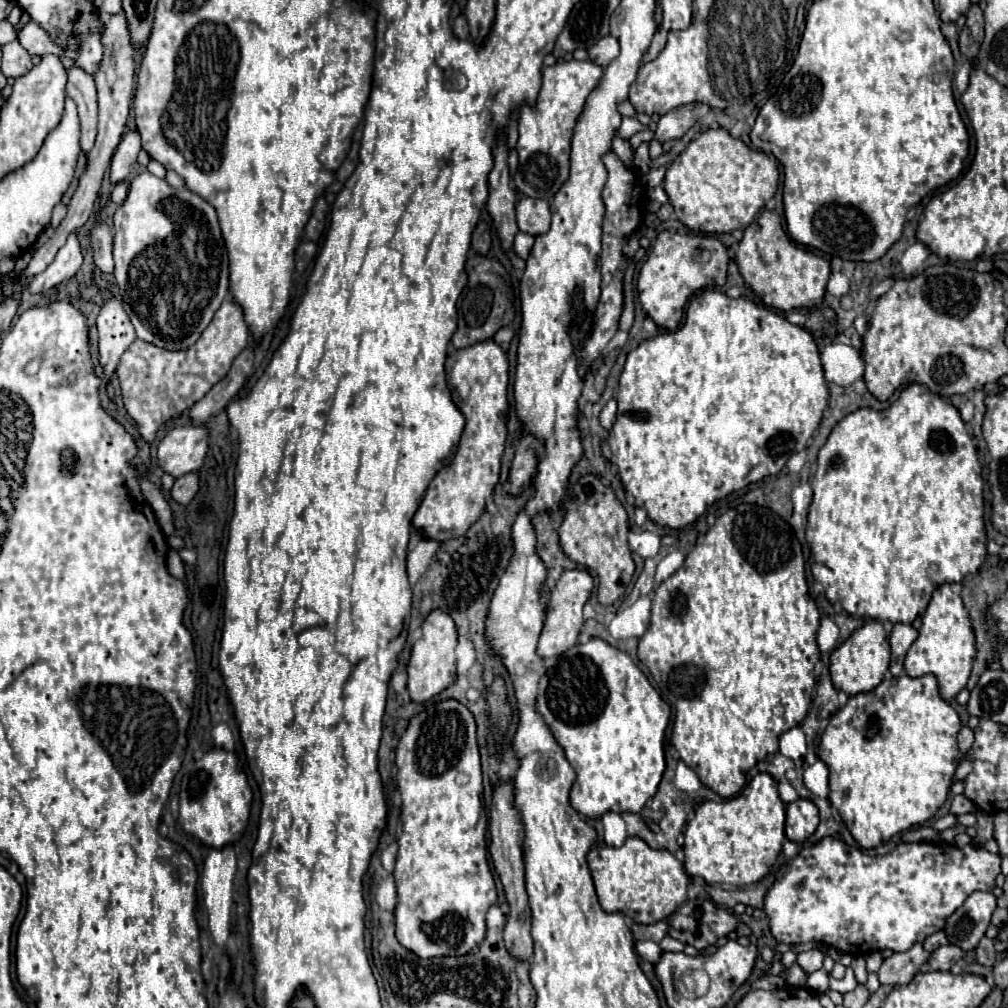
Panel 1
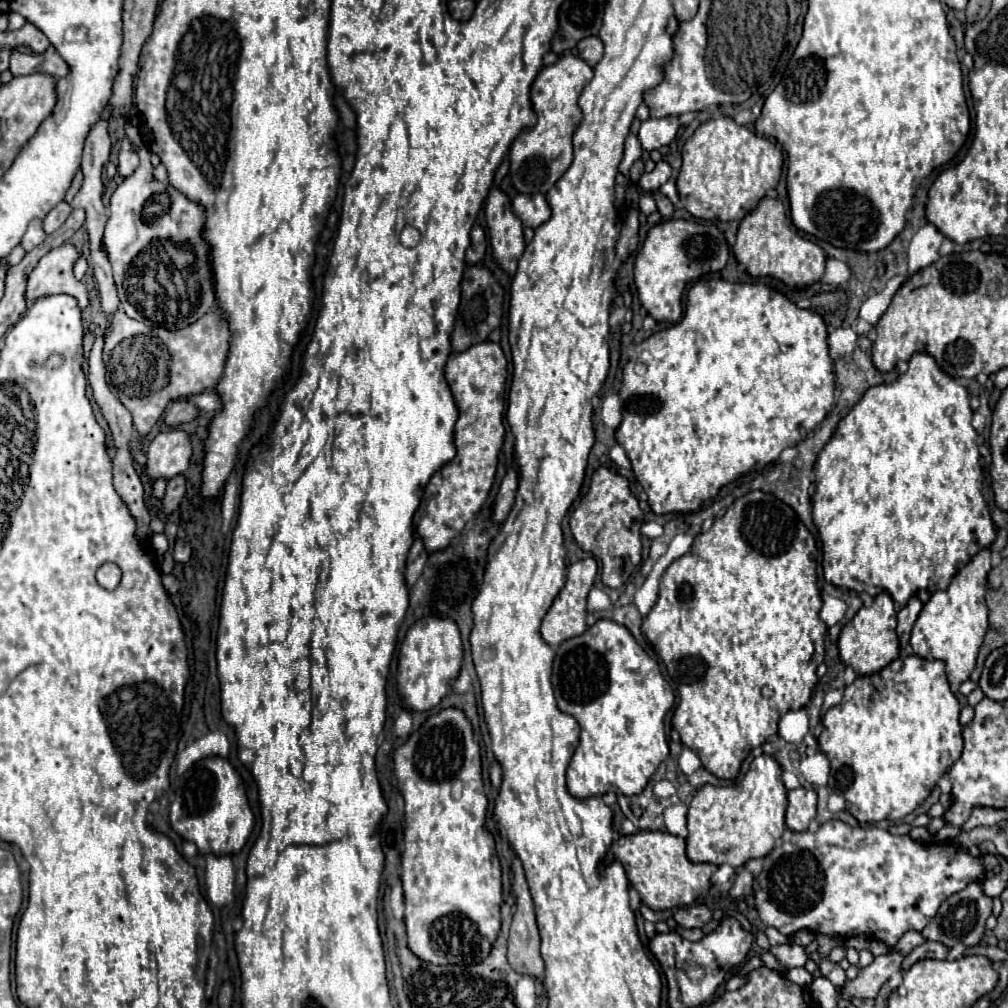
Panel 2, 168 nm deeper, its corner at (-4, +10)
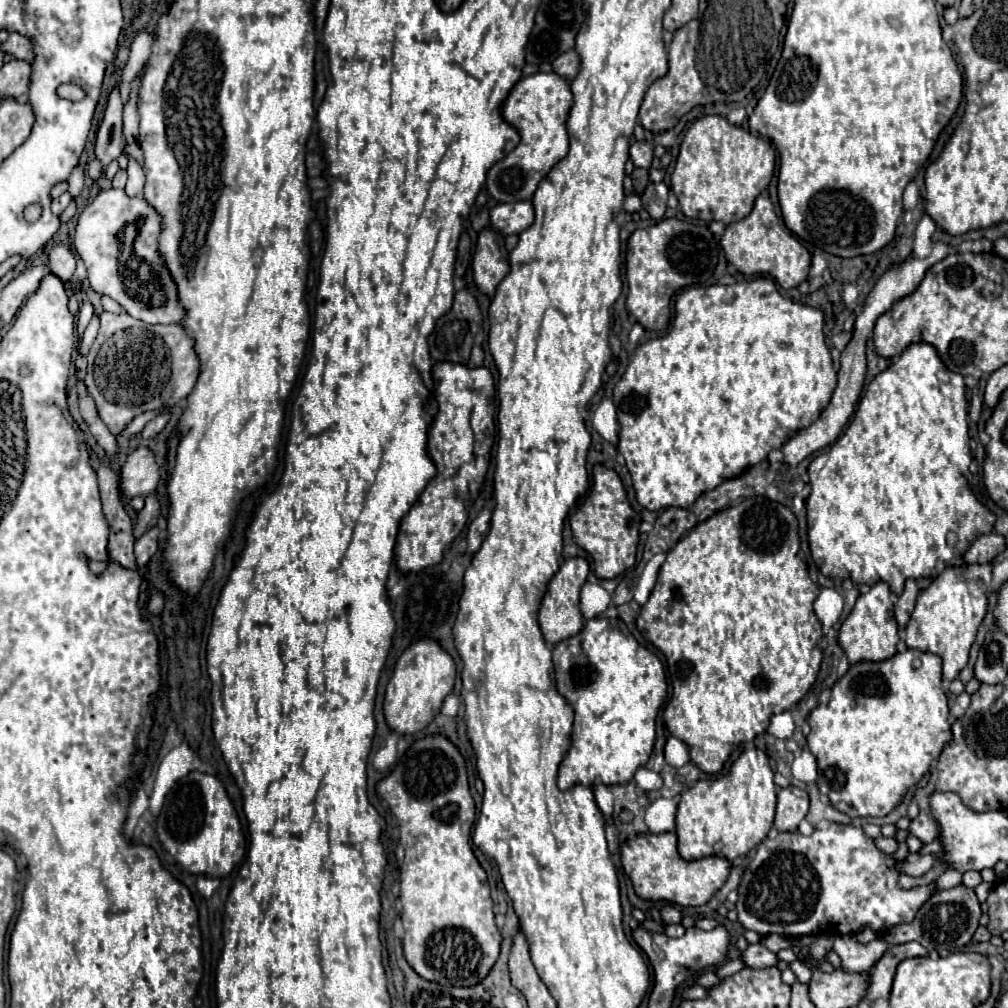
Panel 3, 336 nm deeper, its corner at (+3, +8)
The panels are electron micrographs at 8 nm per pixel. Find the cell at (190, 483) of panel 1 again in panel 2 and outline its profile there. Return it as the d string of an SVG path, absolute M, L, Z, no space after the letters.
M179 474L179 476L175 476L175 478L171 478L167 482L167 492L165 492L163 500L161 500L161 512L163 514L175 512L181 498L183 498L183 494L185 494L185 476Z

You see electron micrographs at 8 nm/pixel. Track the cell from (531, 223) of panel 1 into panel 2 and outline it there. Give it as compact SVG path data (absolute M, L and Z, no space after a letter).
M517 194L511 202L511 208L523 226L529 228L537 228L547 222L547 218L551 218L551 208L543 194Z

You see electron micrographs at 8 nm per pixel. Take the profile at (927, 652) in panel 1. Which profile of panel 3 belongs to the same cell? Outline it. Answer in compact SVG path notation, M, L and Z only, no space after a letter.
M964 564L948 567L926 590L920 592L916 608L906 624L904 642L908 648L920 652L932 652L942 658L942 678L956 680L960 670L968 664L970 646L976 640L976 632L986 616L988 592L992 584L991 564Z

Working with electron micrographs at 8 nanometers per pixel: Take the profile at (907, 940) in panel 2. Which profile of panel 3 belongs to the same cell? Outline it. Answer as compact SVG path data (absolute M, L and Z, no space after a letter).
M854 934L834 938L834 952L842 958L846 972L870 972L888 948L890 944L884 938L876 938L870 944L858 944Z

